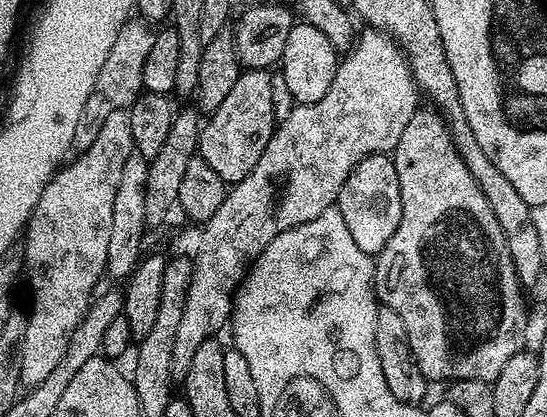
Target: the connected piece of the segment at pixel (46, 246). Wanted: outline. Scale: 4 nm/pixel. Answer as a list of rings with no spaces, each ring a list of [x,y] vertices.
[[[129,110],[114,111],[102,131],[98,131],[98,139],[76,155],[80,157],[73,156],[56,170],[27,221],[28,242],[22,248],[22,257],[33,265],[26,273],[26,281],[28,277],[32,288],[32,306],[26,309],[28,326],[20,347],[21,386],[40,385],[62,363],[73,331],[82,323],[94,300],[92,288],[99,283],[100,276],[105,276],[108,264],[114,195],[118,195],[122,167],[126,167],[133,155]]]

